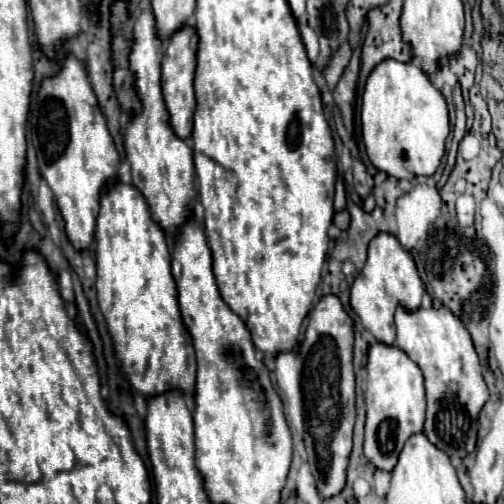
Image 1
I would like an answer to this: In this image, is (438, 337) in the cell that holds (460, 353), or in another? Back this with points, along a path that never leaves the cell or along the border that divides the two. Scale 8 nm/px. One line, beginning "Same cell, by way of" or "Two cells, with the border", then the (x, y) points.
Same cell, by way of (449, 348)

